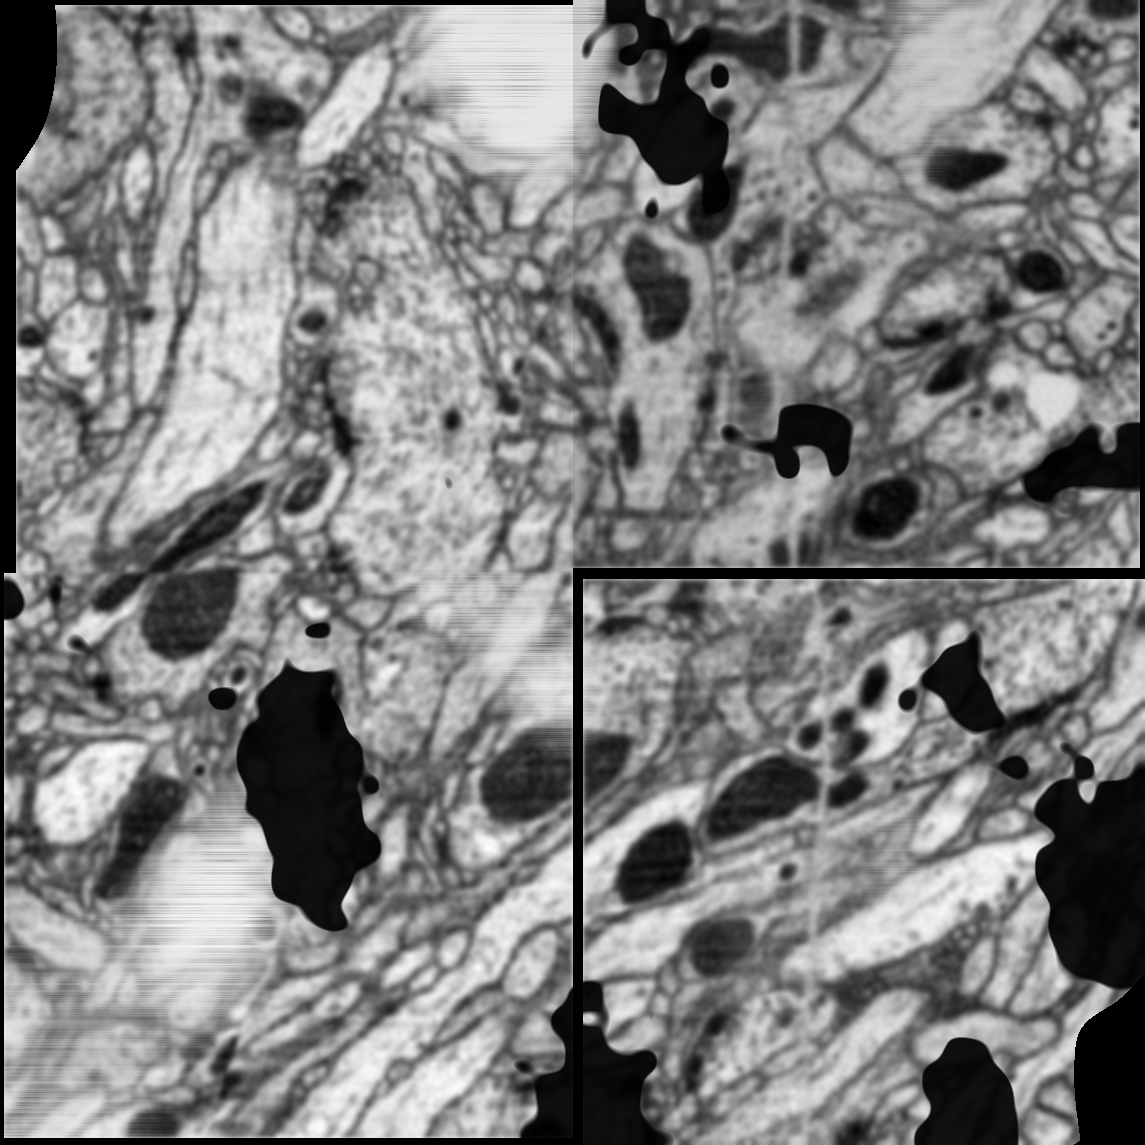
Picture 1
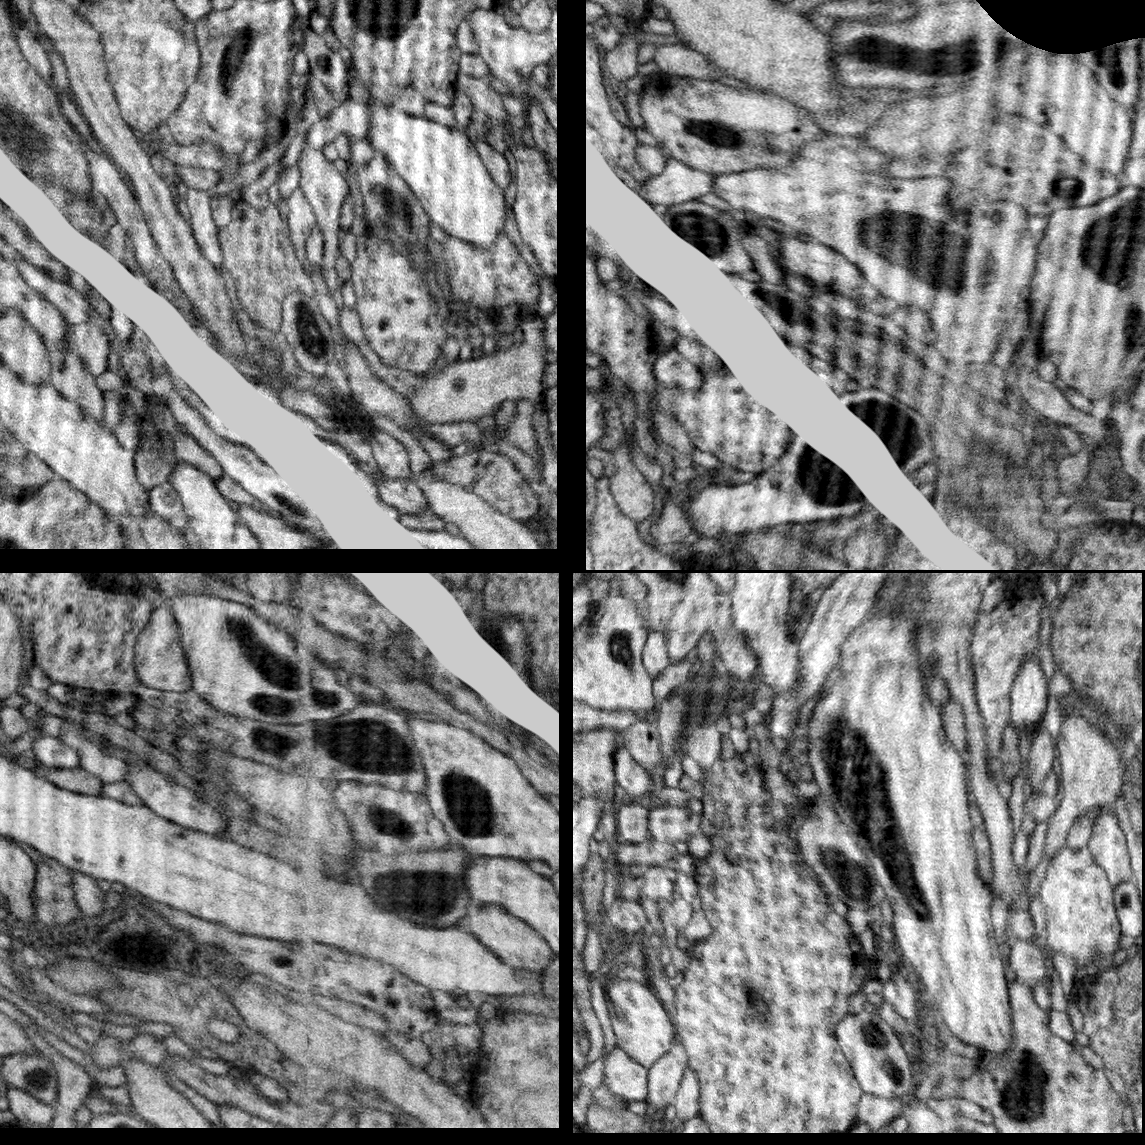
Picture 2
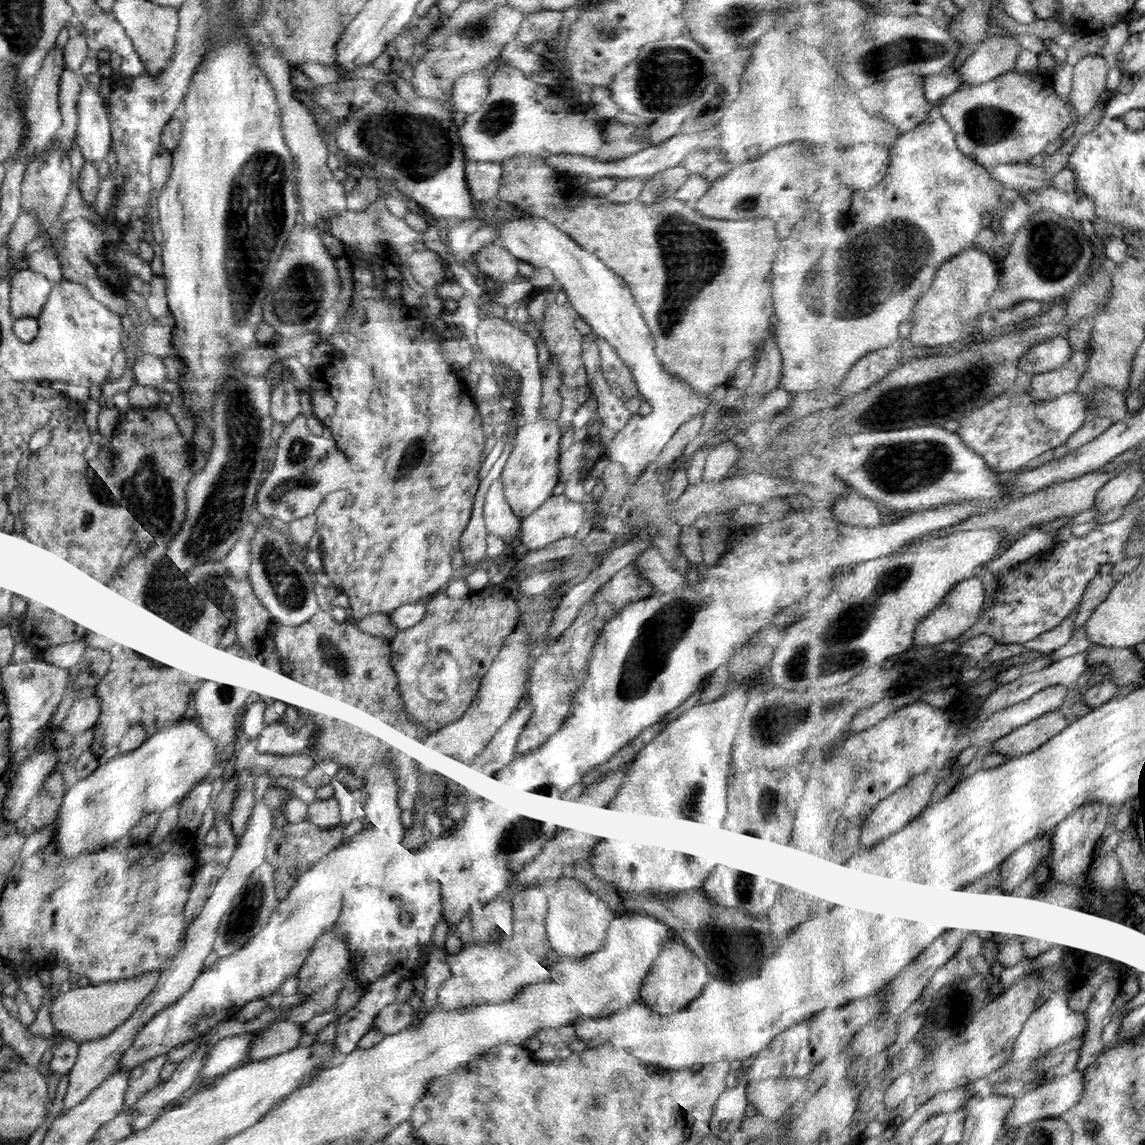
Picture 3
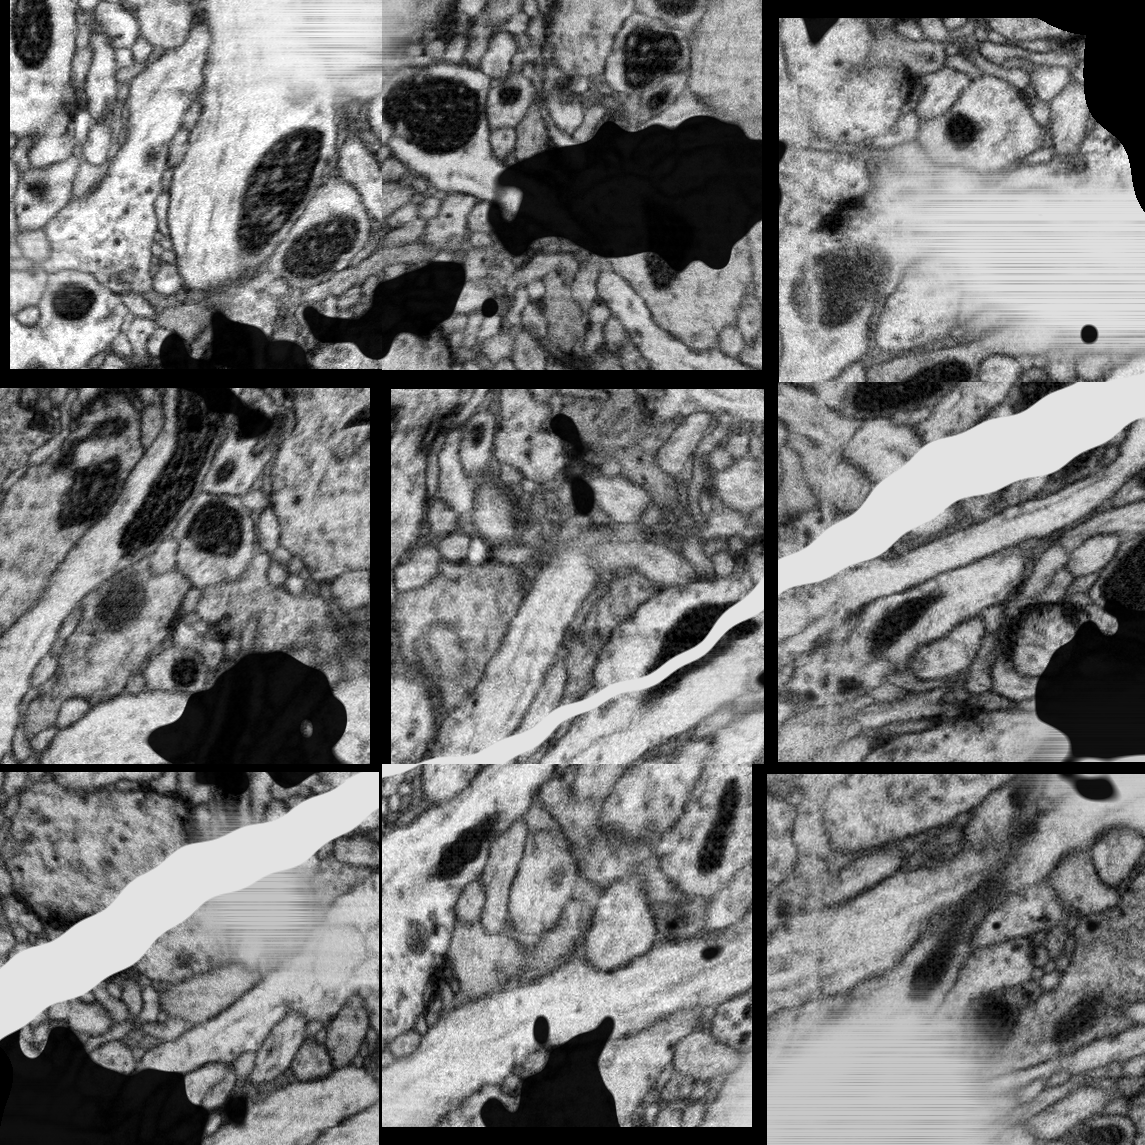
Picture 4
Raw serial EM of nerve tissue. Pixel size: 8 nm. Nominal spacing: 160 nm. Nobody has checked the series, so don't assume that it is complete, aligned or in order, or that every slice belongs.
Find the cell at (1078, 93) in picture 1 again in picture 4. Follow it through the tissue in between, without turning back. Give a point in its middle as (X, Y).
(1070, 111)

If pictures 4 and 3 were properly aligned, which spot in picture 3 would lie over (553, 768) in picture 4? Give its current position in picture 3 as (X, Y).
(574, 772)

